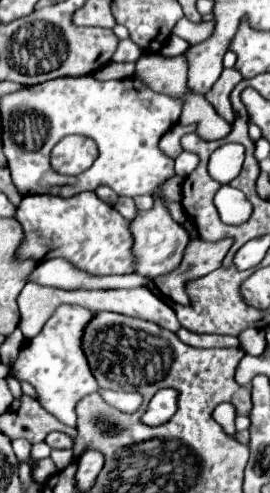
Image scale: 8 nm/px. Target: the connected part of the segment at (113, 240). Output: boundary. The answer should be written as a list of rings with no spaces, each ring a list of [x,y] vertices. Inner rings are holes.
[[[94,191],[78,193],[62,199],[54,195],[26,195],[16,213],[22,229],[24,243],[18,251],[20,257],[46,261],[64,257],[78,269],[94,275],[134,273],[132,263],[132,237],[128,231],[128,219],[124,219],[112,205],[104,203]]]

